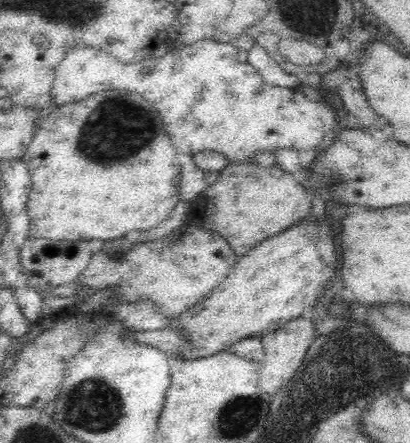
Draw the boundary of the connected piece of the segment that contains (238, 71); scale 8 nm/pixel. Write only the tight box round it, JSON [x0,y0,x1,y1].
[50,40,337,164]

